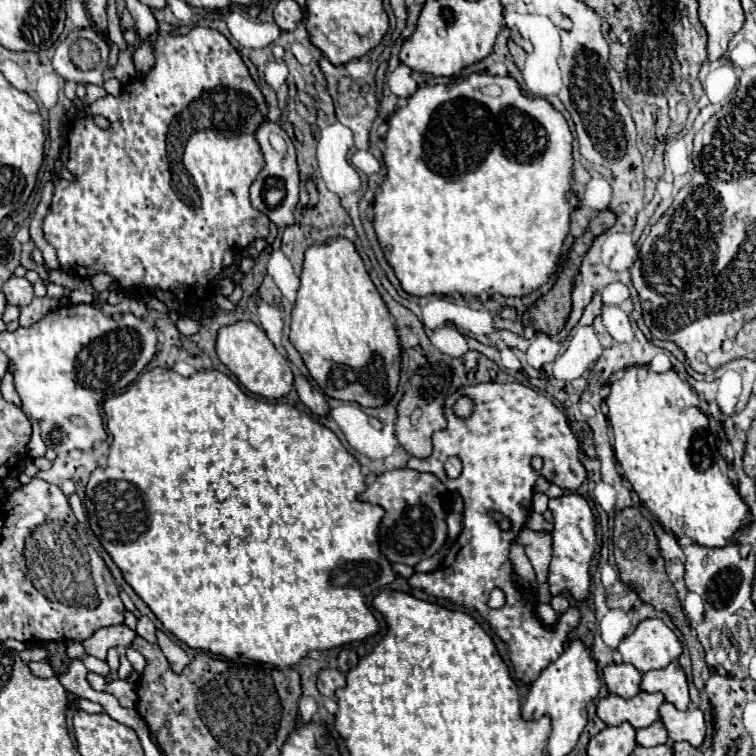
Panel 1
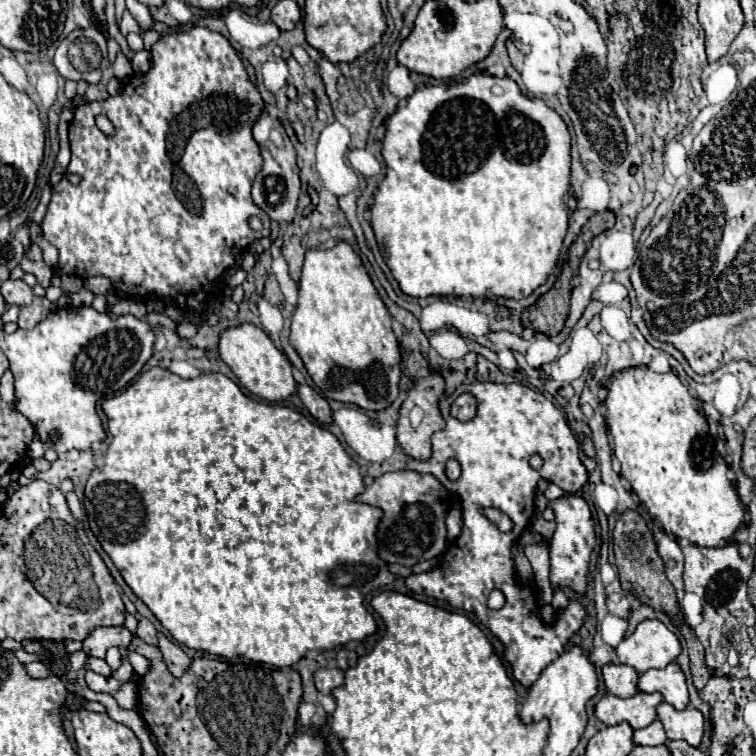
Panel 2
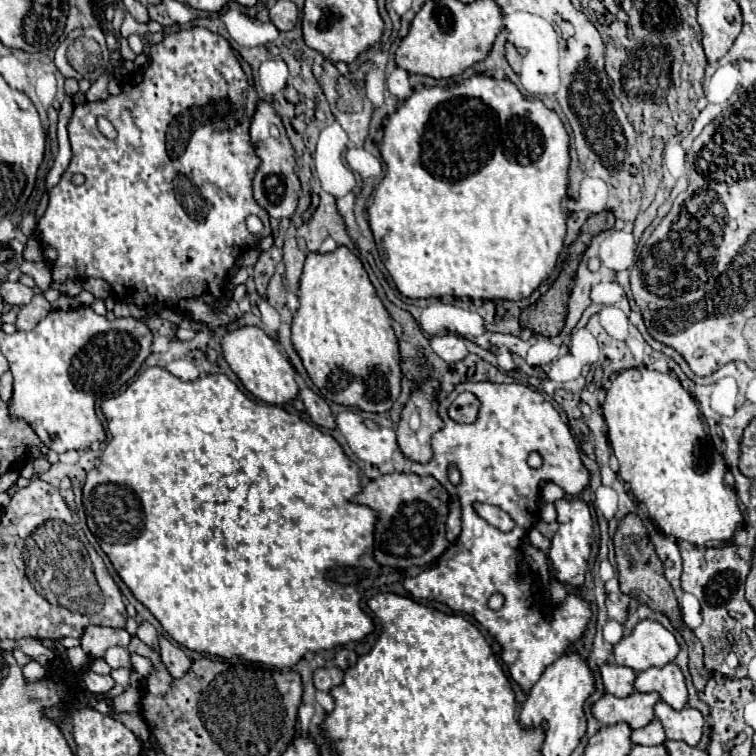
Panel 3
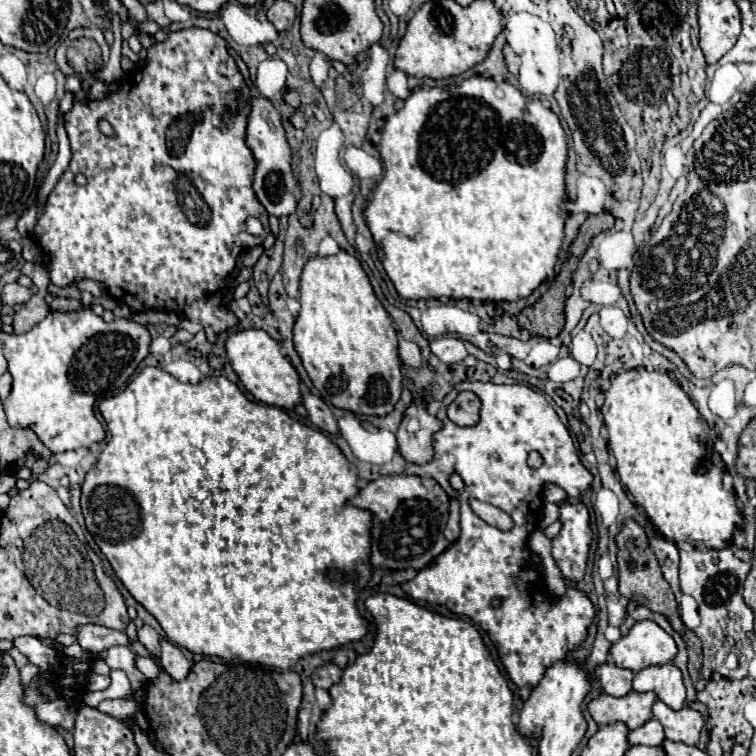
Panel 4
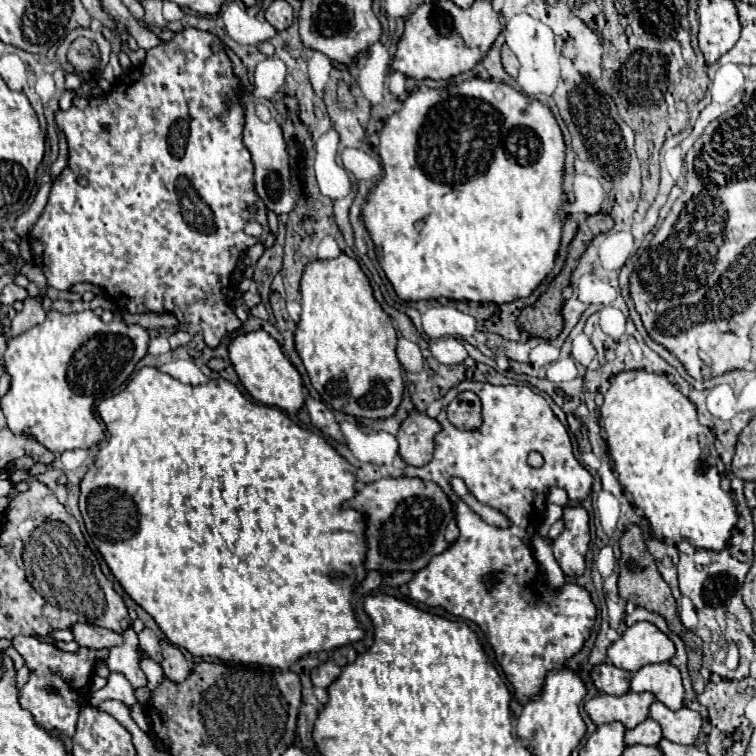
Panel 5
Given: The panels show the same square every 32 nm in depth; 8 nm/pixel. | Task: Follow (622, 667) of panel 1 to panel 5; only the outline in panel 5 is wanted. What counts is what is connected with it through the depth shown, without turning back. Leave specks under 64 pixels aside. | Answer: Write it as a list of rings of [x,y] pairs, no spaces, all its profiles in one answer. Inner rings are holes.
[[[598,664],[592,668],[590,678],[594,682],[594,686],[604,692],[604,694],[612,694],[612,696],[622,696],[628,692],[628,684],[630,684],[630,672],[620,670],[612,664]]]

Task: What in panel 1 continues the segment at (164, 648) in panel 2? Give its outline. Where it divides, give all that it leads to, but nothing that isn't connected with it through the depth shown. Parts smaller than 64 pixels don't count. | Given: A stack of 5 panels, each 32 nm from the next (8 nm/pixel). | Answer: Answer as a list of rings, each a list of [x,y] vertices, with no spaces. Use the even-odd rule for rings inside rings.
[[[158,630],[156,636],[158,636],[158,646],[160,646],[160,650],[164,652],[164,656],[168,658],[170,668],[172,668],[176,674],[180,674],[180,672],[190,664],[188,654],[182,650],[182,646],[178,646],[176,642],[172,642],[164,632]]]

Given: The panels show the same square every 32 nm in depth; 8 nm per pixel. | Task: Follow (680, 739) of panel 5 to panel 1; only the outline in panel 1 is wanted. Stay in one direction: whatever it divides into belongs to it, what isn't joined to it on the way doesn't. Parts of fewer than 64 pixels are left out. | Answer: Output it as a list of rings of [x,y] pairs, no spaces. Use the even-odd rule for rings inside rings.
[[[664,702],[658,712],[660,712],[660,720],[668,730],[668,738],[672,742],[686,740],[694,748],[702,744],[706,734],[706,724],[704,724],[704,714],[698,708],[690,706],[688,710],[682,712],[682,710],[676,710],[670,702]]]

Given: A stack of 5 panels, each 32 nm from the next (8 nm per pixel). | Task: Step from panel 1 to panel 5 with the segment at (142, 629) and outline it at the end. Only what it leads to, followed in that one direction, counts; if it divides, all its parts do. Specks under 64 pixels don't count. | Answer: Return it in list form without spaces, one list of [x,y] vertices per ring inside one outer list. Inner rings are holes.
[[[144,628],[144,630],[138,634],[138,638],[140,638],[140,648],[142,648],[144,656],[146,656],[146,658],[150,658],[150,660],[154,660],[156,664],[162,664],[162,660],[164,660],[164,658],[162,658],[160,642],[158,642],[156,634],[154,634],[152,630]]]

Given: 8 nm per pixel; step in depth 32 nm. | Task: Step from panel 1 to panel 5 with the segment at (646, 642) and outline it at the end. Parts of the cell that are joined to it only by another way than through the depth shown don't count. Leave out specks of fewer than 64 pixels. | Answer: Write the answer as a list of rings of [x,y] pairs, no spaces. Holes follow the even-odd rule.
[[[636,622],[608,648],[608,660],[622,670],[636,672],[638,668],[654,662],[668,662],[676,648],[650,622]]]

